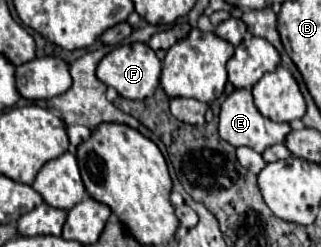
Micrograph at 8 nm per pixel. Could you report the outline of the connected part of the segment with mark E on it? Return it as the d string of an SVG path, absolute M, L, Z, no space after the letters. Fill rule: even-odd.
M234 89L224 103L220 105L220 115L218 115L218 131L220 137L224 141L228 141L234 147L246 145L250 149L254 149L256 153L262 153L266 147L276 145L276 143L284 143L286 135L290 133L290 125L288 123L274 123L268 117L264 117L252 101L252 91L250 89Z

